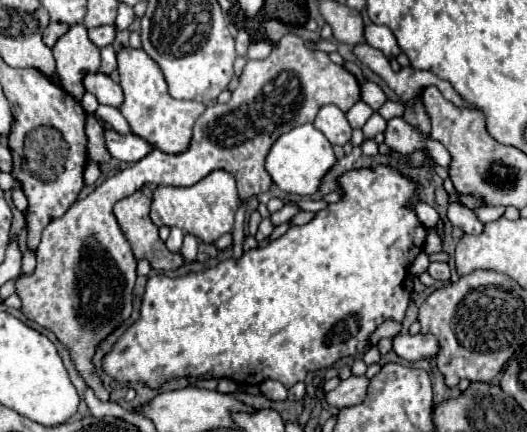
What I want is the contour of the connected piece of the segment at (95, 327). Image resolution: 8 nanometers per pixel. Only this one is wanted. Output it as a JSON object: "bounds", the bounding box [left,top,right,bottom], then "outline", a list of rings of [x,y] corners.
{"bounds":[17,32,361,400],"outline":[[[287,32],[279,42],[273,44],[273,50],[267,58],[247,60],[243,74],[239,76],[239,86],[233,90],[231,100],[227,104],[215,102],[213,106],[207,106],[203,116],[199,116],[193,126],[193,136],[191,136],[189,148],[185,152],[165,154],[159,148],[155,148],[151,154],[147,154],[139,162],[109,176],[89,196],[85,196],[83,200],[77,200],[61,218],[57,218],[57,220],[49,222],[49,226],[45,226],[41,244],[37,248],[35,272],[31,276],[21,276],[17,280],[17,294],[23,300],[21,312],[29,320],[35,320],[37,324],[51,330],[57,336],[57,340],[69,350],[71,362],[77,368],[77,372],[81,374],[81,378],[85,380],[85,384],[95,390],[95,396],[99,400],[109,400],[109,392],[105,390],[103,380],[95,374],[93,356],[95,356],[99,344],[131,316],[133,286],[137,280],[137,270],[135,270],[137,260],[135,260],[131,246],[125,240],[117,220],[115,220],[115,214],[113,214],[115,202],[131,196],[135,190],[141,190],[145,184],[193,186],[213,170],[227,170],[229,174],[235,176],[241,200],[247,200],[255,194],[267,192],[273,182],[271,182],[271,176],[263,168],[263,160],[271,148],[271,144],[281,134],[289,132],[291,128],[301,126],[305,122],[313,122],[317,116],[317,110],[321,106],[335,104],[337,108],[347,112],[359,100],[361,100],[361,86],[359,86],[357,78],[347,68],[333,64],[325,52],[307,50],[303,46],[303,40],[297,34]]]}

